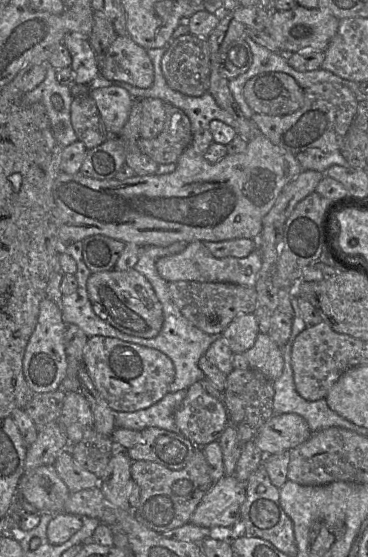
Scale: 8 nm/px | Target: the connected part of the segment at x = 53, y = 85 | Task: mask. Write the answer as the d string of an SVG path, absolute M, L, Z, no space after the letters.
M46 62L45 70L44 80L34 90L22 96L22 104L40 103L45 107L53 135L65 148L78 140L70 116L73 96L69 86L57 81L54 67Z

